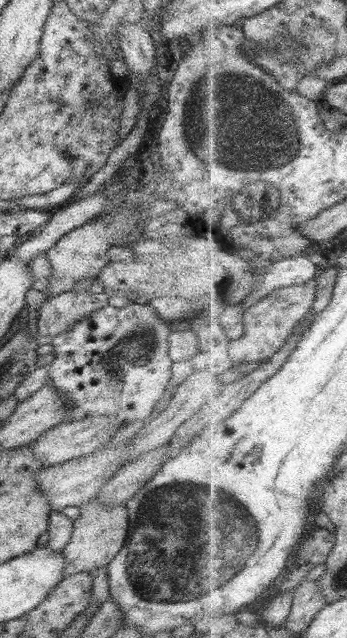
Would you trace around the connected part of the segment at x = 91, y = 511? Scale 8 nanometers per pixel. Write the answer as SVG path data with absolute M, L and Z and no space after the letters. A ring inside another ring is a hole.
M96 496L95 500L92 499L89 502L85 502L80 507L80 511L81 515L74 521L70 542L62 550L63 554L65 554L65 560L67 560L67 563L65 563L65 577L83 571L91 572L96 568L107 566L117 556L119 550L123 548L130 526L128 511L125 505L107 509L98 502L98 496Z

